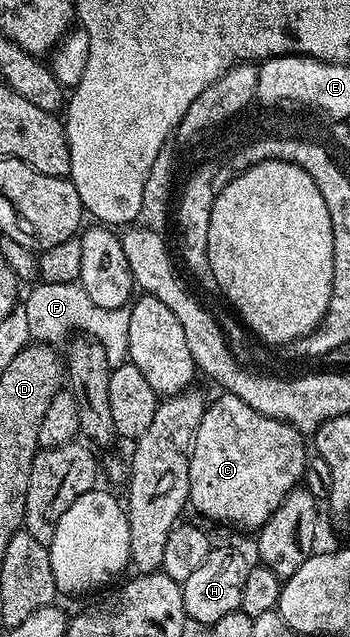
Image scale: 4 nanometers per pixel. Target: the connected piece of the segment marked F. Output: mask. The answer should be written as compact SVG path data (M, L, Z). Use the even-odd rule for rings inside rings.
M38 282L28 289L29 296L24 296L23 306L27 313L27 329L36 342L46 345L64 344L74 333L89 335L107 351L110 365L126 362L129 346L127 329L131 329L129 307L119 309L99 309L91 297L82 289L80 282L46 283ZM73 331L73 332L72 332Z

